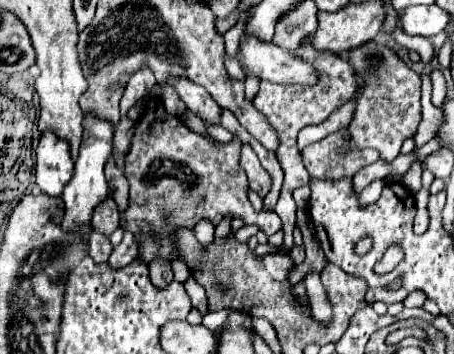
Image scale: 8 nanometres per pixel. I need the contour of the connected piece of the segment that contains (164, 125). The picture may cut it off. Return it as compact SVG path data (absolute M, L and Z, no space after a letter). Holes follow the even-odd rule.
M149 97L143 117L135 123L135 135L127 153L125 177L129 181L129 209L121 223L131 231L143 231L141 251L137 261L149 263L153 257L175 259L171 233L177 227L193 229L201 217L209 217L217 225L225 215L239 217L245 223L259 225L269 237L281 229L281 219L275 211L253 211L247 199L247 177L239 167L241 139L233 137L229 143L213 141L205 135L191 131L181 119L165 113L159 97ZM149 231L161 235L161 243L149 237Z

